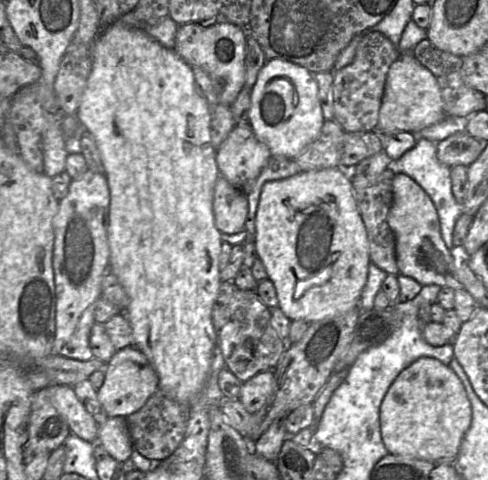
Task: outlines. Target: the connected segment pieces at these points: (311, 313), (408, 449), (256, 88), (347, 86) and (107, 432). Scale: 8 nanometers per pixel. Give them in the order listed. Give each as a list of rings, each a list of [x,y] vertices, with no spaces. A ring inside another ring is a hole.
[[[340,167],[301,171],[289,178],[265,182],[255,224],[258,257],[276,288],[278,307],[290,320],[311,323],[343,315],[359,305],[368,277],[369,243],[347,171]]]
[[[420,357],[393,381],[380,406],[383,443],[390,454],[454,462],[472,420],[471,402],[453,369],[433,357]]]
[[[281,59],[267,60],[259,71],[251,91],[249,123],[256,137],[269,147],[271,155],[294,159],[318,138],[325,120],[318,95],[318,84],[314,74],[306,68],[289,61]]]
[[[375,31],[362,39],[352,63],[334,72],[333,120],[345,132],[365,133],[376,129],[387,75],[391,65],[400,56],[400,50],[389,38],[381,32]]]
[[[122,416],[109,417],[99,425],[98,443],[120,463],[130,458],[134,449],[126,418]]]

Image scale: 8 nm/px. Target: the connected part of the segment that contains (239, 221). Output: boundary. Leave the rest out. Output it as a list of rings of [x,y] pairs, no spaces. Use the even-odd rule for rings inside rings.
[[[219,175],[214,190],[213,211],[219,231],[236,234],[245,228],[249,212],[248,194]]]

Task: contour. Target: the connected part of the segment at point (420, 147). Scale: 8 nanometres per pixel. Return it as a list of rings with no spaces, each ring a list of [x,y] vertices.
[[[418,137],[416,145],[405,152],[398,160],[389,164],[394,173],[403,173],[412,178],[430,196],[437,210],[441,236],[448,249],[454,248],[453,231],[457,219],[463,213],[463,205],[459,204],[452,193],[451,168],[437,158],[437,144]]]

